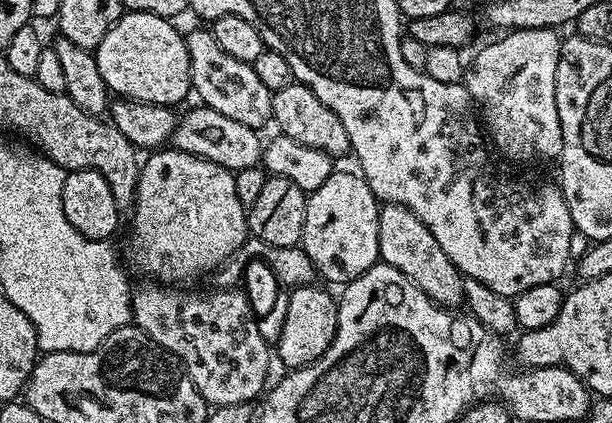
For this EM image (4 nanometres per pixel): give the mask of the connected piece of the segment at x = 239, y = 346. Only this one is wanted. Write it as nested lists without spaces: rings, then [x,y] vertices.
[[[158,280],[146,281],[150,282],[143,286],[135,285],[130,296],[133,325],[139,326],[149,336],[150,341],[172,352],[182,361],[182,367],[192,384],[196,384],[207,407],[244,406],[253,403],[253,398],[257,399],[267,389],[266,377],[270,374],[272,350],[264,336],[260,336],[256,311],[250,307],[249,297],[238,288],[215,289],[214,294],[193,294],[190,288],[179,288]]]

